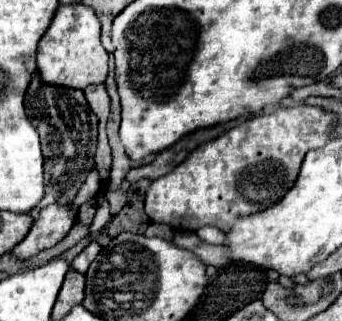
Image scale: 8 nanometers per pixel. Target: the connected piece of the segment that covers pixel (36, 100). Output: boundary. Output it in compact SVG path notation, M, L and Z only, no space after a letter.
M38 72L34 74L28 86L24 104L26 104L28 120L34 124L34 128L40 134L40 144L42 144L42 154L44 154L46 192L44 192L44 198L38 202L38 206L30 210L30 216L38 218L40 210L44 210L50 204L68 206L78 194L80 186L84 184L86 176L90 174L94 166L94 152L96 152L96 142L98 142L96 138L98 118L94 116L94 112L90 112L82 90L68 90L62 86L44 84Z

